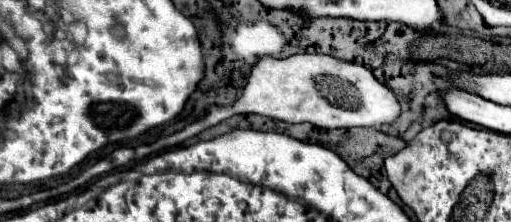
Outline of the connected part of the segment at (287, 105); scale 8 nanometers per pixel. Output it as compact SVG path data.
M298 53L288 59L274 59L274 57L262 55L252 65L244 91L234 105L230 107L208 105L208 113L204 113L200 119L186 125L182 131L160 137L150 145L116 147L108 157L98 159L96 165L88 169L96 171L96 177L100 177L102 173L110 173L118 167L126 167L162 149L176 147L182 141L202 133L204 129L214 127L220 121L240 113L258 113L258 115L286 121L286 123L312 123L324 129L340 129L340 127L380 127L382 123L390 123L400 115L400 105L394 93L386 85L382 85L366 67L356 65L352 61L342 61L332 55L318 55L318 53L316 55Z

